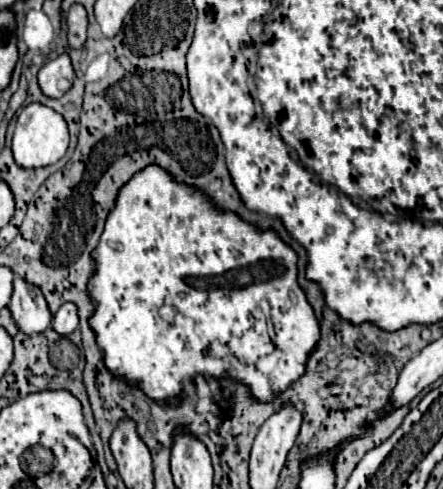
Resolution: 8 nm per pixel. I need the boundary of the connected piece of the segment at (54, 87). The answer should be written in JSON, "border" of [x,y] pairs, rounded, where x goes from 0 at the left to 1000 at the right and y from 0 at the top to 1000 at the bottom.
{"border":[[[133,112],[129,121],[102,129],[88,145],[88,178],[115,202],[138,202],[169,162],[160,121],[151,112]]]}

